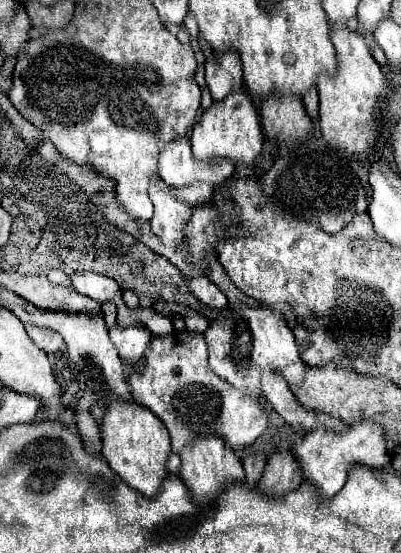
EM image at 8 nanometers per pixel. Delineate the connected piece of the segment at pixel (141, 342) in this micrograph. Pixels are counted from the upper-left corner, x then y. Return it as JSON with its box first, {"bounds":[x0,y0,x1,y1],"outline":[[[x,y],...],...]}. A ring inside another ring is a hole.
{"bounds":[109,322,151,362],"outline":[[[139,322],[131,326],[115,324],[109,328],[109,338],[125,362],[139,362],[151,340],[151,332]]]}

